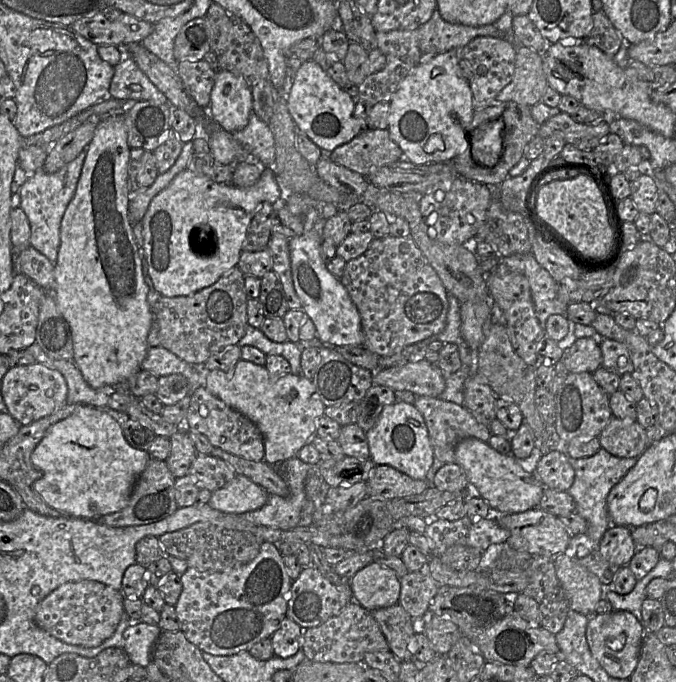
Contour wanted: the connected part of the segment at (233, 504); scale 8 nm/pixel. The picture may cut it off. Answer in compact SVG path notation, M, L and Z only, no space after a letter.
M237 474L224 487L211 492L211 508L227 514L243 514L264 506L269 493L246 476Z

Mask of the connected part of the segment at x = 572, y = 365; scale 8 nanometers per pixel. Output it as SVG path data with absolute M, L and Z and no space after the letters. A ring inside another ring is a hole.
M578 338L565 349L561 361L570 373L593 374L602 366L602 354L598 339Z

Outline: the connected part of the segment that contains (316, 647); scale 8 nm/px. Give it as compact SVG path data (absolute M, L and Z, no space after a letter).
M352 600L338 614L321 625L304 629L300 649L310 661L362 663L365 654L386 651L389 646L371 612Z

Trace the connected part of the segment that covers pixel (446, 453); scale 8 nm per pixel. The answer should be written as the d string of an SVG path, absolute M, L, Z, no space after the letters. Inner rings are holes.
M417 397L414 403L416 409L422 414L433 447L434 458L449 464L455 463L455 448L457 444L466 438L476 438L488 443L491 436L489 427L478 421L470 411L461 405L445 401L441 397Z

